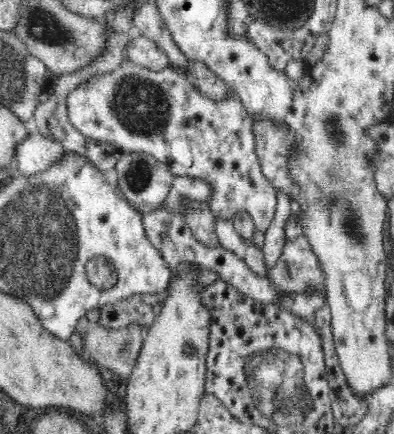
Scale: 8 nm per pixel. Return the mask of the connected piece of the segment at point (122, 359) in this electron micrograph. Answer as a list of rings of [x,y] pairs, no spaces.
[[[99,321],[89,326],[83,338],[86,358],[92,359],[99,367],[114,371],[124,381],[129,379],[143,347],[143,329],[135,327],[135,325],[120,329],[104,328],[104,326],[100,326]]]

